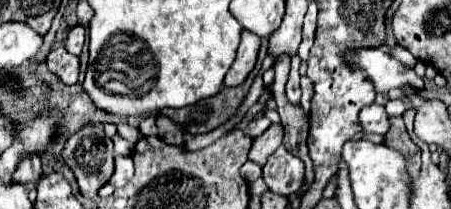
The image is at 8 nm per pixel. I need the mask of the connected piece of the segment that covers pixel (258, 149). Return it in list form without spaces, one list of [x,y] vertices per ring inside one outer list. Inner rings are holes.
[[[270,126],[270,130],[266,130],[262,136],[254,140],[250,150],[250,160],[256,162],[258,166],[264,166],[268,156],[282,144],[282,136],[284,136],[282,126]]]

